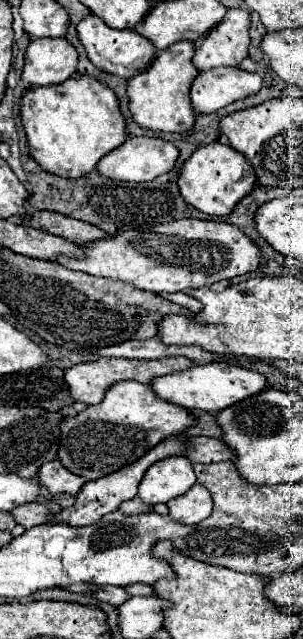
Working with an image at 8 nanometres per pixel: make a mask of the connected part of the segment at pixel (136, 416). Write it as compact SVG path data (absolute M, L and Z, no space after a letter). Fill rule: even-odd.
M119 381L111 385L101 403L89 405L75 417L61 421L61 445L57 459L71 473L85 479L99 479L141 459L147 449L173 433L183 433L195 425L195 417L179 405L171 405L153 395L153 391L137 381Z

